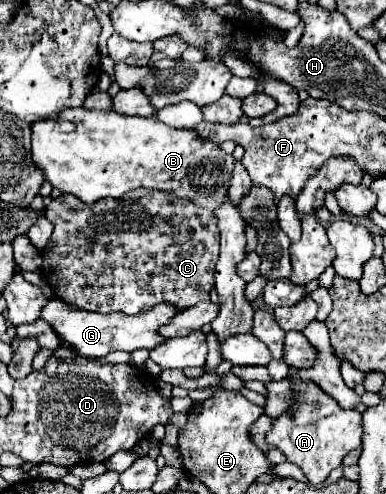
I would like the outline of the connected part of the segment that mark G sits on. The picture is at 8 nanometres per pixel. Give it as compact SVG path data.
M50 299L46 309L42 311L42 319L46 319L52 329L56 331L58 339L64 347L74 349L80 357L104 357L112 351L134 351L134 349L154 349L154 345L160 345L164 337L158 337L158 327L166 325L176 313L182 309L170 309L170 305L156 305L154 309L148 309L138 315L124 315L124 313L92 313L92 311L80 311L72 309L60 299Z

